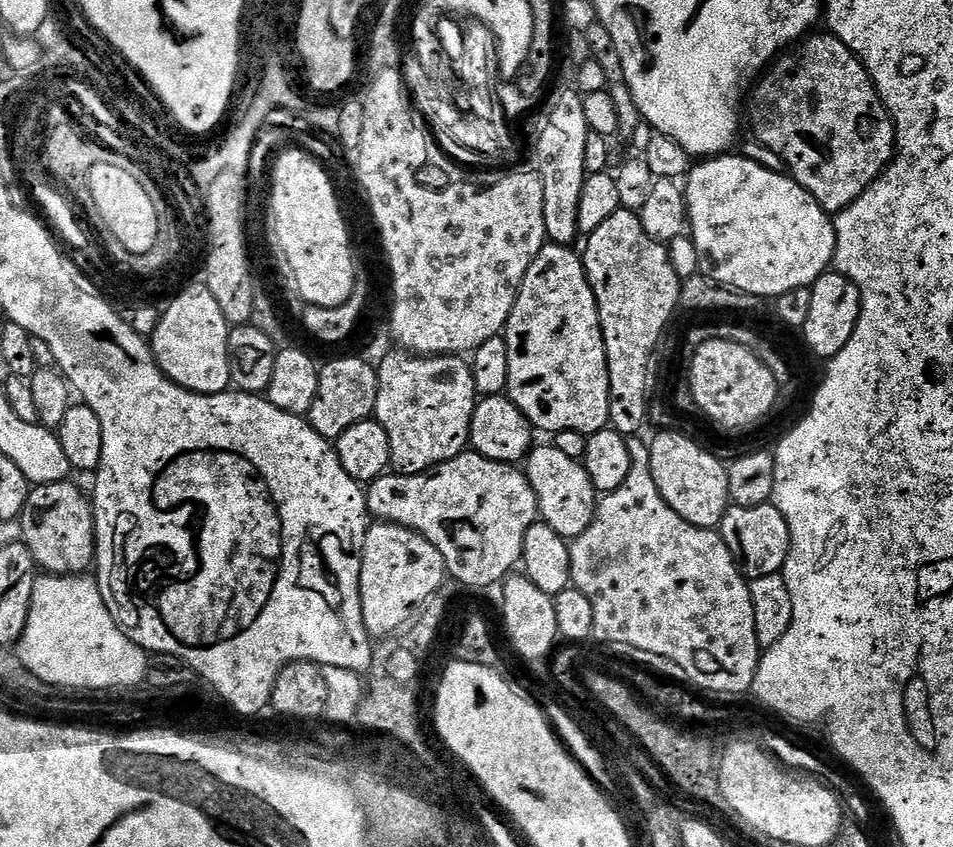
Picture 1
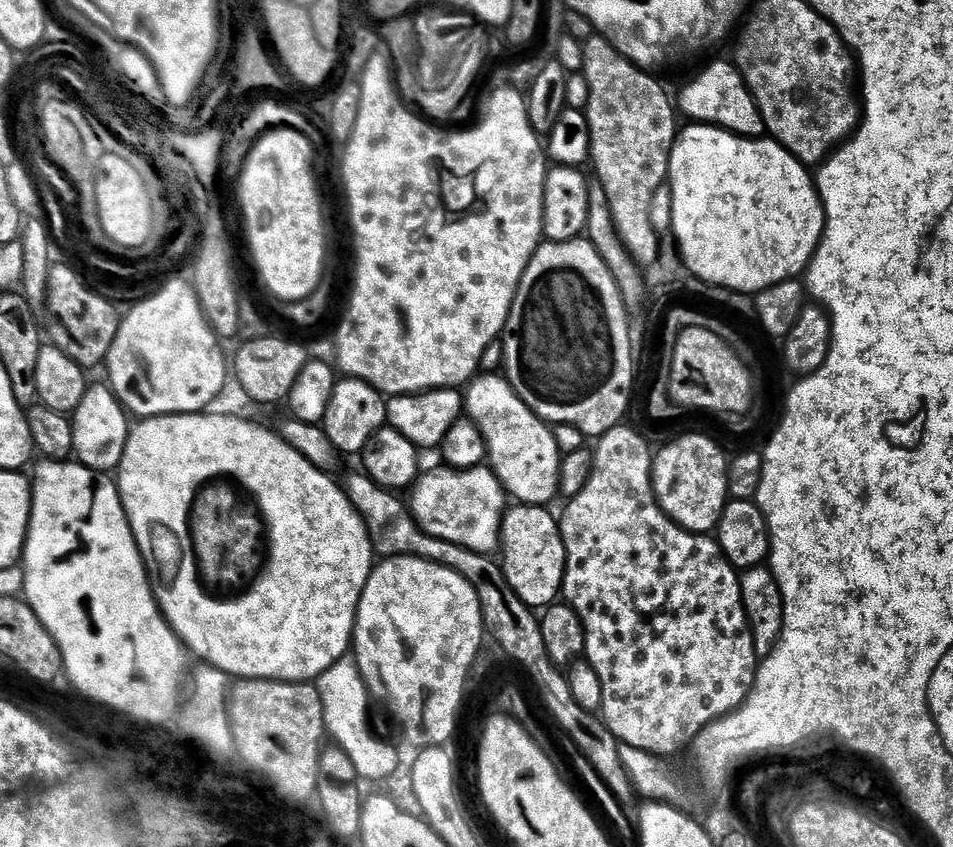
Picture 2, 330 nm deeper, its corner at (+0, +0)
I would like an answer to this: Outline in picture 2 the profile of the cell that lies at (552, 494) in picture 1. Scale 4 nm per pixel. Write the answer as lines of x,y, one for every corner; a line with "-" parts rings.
485,374
475,377
467,385
464,408
467,417
479,426
484,435
493,472
515,501
536,507
551,505
550,502
561,491
564,461
554,430
526,406
507,377

